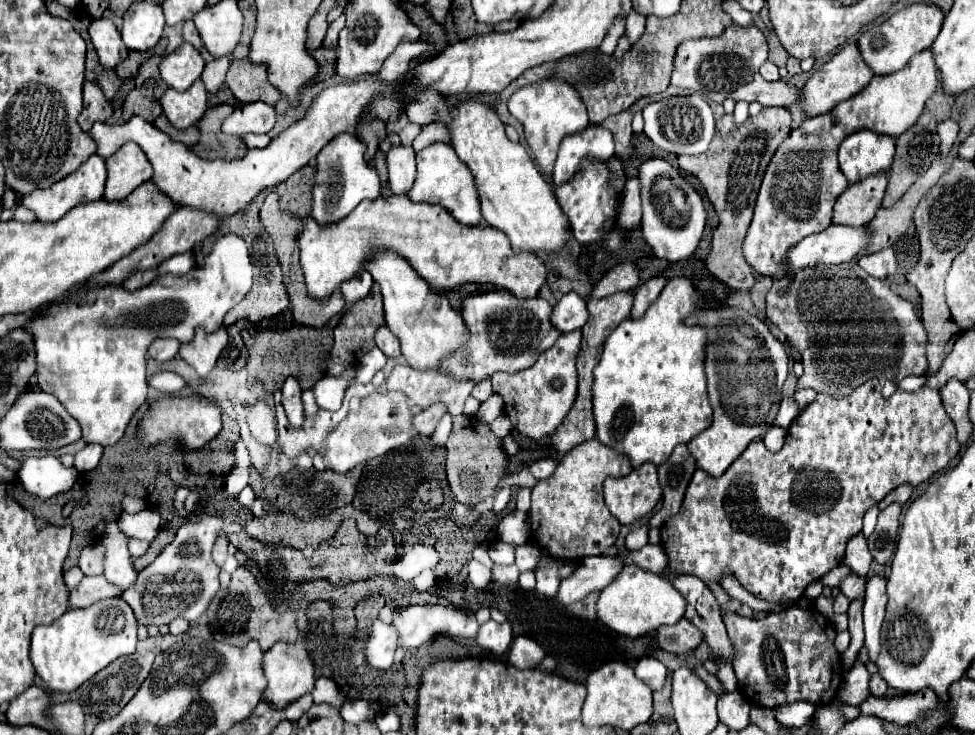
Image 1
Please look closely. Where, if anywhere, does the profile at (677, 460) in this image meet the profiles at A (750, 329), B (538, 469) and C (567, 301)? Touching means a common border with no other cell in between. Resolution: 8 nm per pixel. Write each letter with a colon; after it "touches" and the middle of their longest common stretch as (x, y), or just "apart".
A: touches (691, 455)
B: apart
C: apart

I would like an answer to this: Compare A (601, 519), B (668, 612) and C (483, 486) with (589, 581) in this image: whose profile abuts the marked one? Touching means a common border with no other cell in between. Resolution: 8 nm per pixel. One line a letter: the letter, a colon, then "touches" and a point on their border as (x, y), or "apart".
A: touches (590, 555)
B: touches (612, 579)
C: apart

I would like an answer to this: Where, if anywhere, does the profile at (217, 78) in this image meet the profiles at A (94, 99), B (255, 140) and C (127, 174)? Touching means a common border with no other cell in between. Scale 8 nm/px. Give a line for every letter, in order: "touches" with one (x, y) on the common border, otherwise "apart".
A: apart
B: apart
C: apart

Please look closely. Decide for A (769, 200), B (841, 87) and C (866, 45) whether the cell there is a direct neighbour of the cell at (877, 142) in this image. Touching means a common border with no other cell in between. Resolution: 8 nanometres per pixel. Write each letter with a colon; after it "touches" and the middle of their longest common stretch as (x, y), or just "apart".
A: touches (848, 135)
B: apart
C: apart

